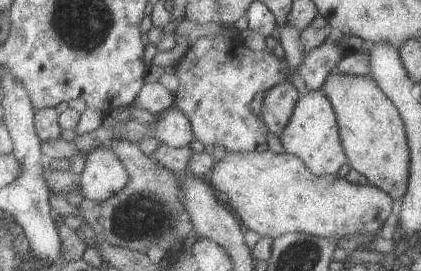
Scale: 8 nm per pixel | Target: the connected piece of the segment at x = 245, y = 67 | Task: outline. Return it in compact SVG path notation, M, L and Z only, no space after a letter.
M217 35L201 36L190 41L188 52L175 65L175 72L180 77L180 86L176 91L175 105L182 109L191 120L196 139L204 146L213 145L216 150L227 152L263 151L268 147L266 133L268 129L260 117L253 116L249 103L258 91L265 93L270 87L283 82L292 71L281 67L279 59L268 48L251 50L240 38L226 38Z

